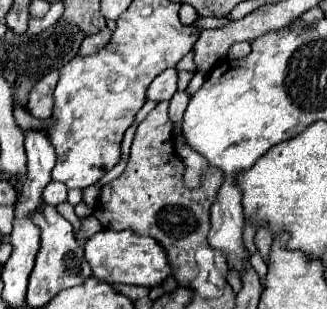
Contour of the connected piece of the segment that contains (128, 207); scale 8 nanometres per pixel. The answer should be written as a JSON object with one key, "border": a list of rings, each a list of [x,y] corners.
{"border":[[[159,102],[147,118],[137,126],[135,140],[127,166],[119,178],[101,188],[101,196],[95,206],[95,218],[103,228],[123,230],[131,228],[137,234],[155,238],[167,248],[169,262],[173,266],[177,284],[191,288],[191,280],[197,276],[199,266],[195,262],[195,252],[199,246],[207,244],[207,234],[211,230],[209,210],[217,198],[217,192],[223,182],[223,172],[215,166],[207,168],[199,188],[187,188],[183,182],[185,164],[175,152],[173,146],[173,124],[167,116],[169,102]]]}

